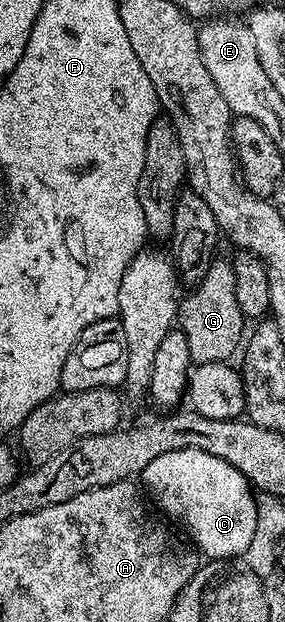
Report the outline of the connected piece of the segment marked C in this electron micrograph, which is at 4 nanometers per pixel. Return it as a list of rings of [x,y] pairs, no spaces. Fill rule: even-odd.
[[[197,449],[166,451],[166,455],[158,455],[154,463],[145,467],[143,481],[146,493],[148,488],[147,496],[168,508],[169,515],[184,525],[185,531],[193,537],[195,548],[203,556],[205,553],[206,558],[236,557],[253,548],[259,515],[258,497],[238,467]]]

